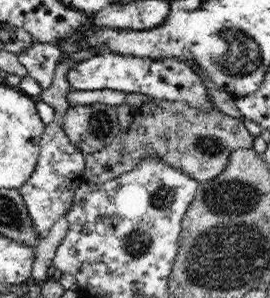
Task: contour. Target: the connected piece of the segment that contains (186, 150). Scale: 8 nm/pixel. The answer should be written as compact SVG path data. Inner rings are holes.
M153 100L139 108L133 108L134 122L112 144L98 152L85 156L84 174L86 180L96 183L108 182L134 167L139 162L155 154L168 166L176 166L196 179L200 184L216 178L228 164L230 153L236 149L252 149L253 134L242 120L222 114L219 109L214 114L203 113L184 102L160 102Z

